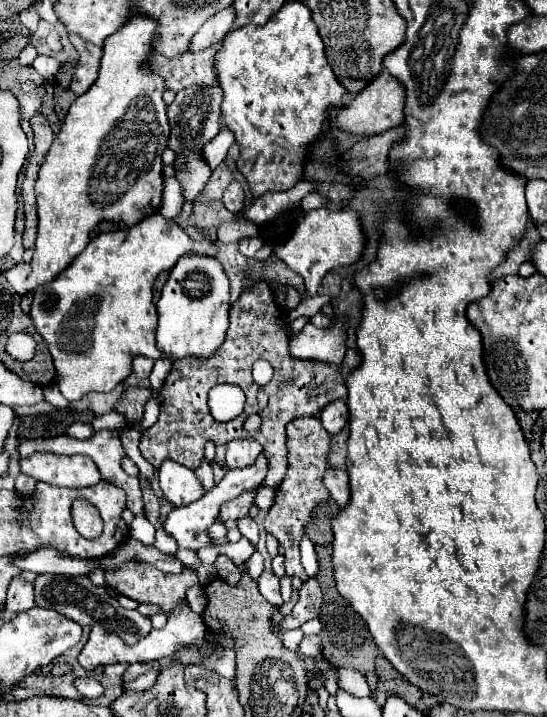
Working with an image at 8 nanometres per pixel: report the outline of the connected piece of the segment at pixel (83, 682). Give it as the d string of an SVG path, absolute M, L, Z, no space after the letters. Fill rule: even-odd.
M74 677L74 687L82 697L100 697L102 685L94 677Z

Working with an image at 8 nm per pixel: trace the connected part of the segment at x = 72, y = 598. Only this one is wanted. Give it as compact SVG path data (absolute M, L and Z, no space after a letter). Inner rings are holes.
M38 575L34 581L34 593L36 593L36 605L56 609L58 613L74 619L80 625L102 625L110 633L118 633L126 643L136 643L144 639L152 625L150 619L140 615L138 611L130 611L120 607L116 597L108 595L104 587L96 587L88 577L70 577L70 575Z

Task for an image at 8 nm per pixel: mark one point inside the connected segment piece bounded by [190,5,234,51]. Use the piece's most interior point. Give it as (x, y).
(214, 29)

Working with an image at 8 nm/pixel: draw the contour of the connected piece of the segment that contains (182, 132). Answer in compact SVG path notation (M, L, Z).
M188 87L176 93L174 103L168 107L168 121L170 121L170 139L168 147L178 155L176 165L176 179L184 189L184 199L194 201L202 187L206 185L208 177L212 175L210 167L202 161L200 149L220 131L220 103L222 103L222 89L220 87Z

